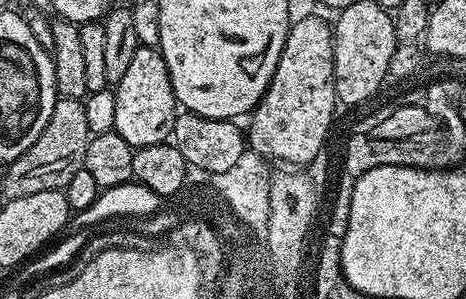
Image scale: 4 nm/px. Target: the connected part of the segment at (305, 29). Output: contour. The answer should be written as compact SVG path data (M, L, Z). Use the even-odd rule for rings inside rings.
M300 18L291 23L276 70L268 85L268 91L261 96L256 109L251 111L252 127L247 127L246 138L253 151L269 159L278 158L283 163L303 161L304 158L316 154L316 146L320 146L320 138L324 138L324 126L328 126L328 114L338 104L336 86L332 82L331 54L336 51L334 30L320 18Z

